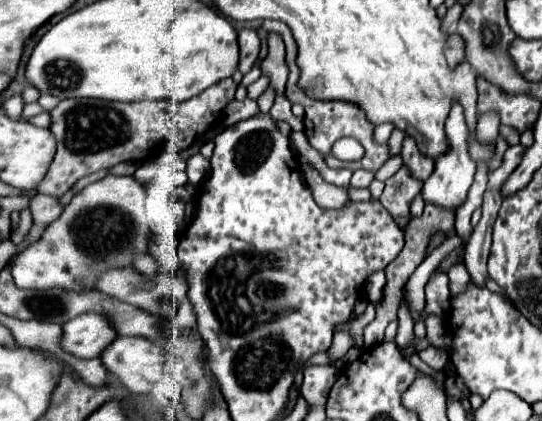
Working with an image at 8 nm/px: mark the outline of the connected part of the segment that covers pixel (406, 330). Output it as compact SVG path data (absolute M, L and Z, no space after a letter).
M403 300L401 308L399 308L399 330L395 336L395 343L403 349L407 344L414 339L415 332L413 332L413 322L411 322L411 316L409 316L409 310L407 310L407 304Z

